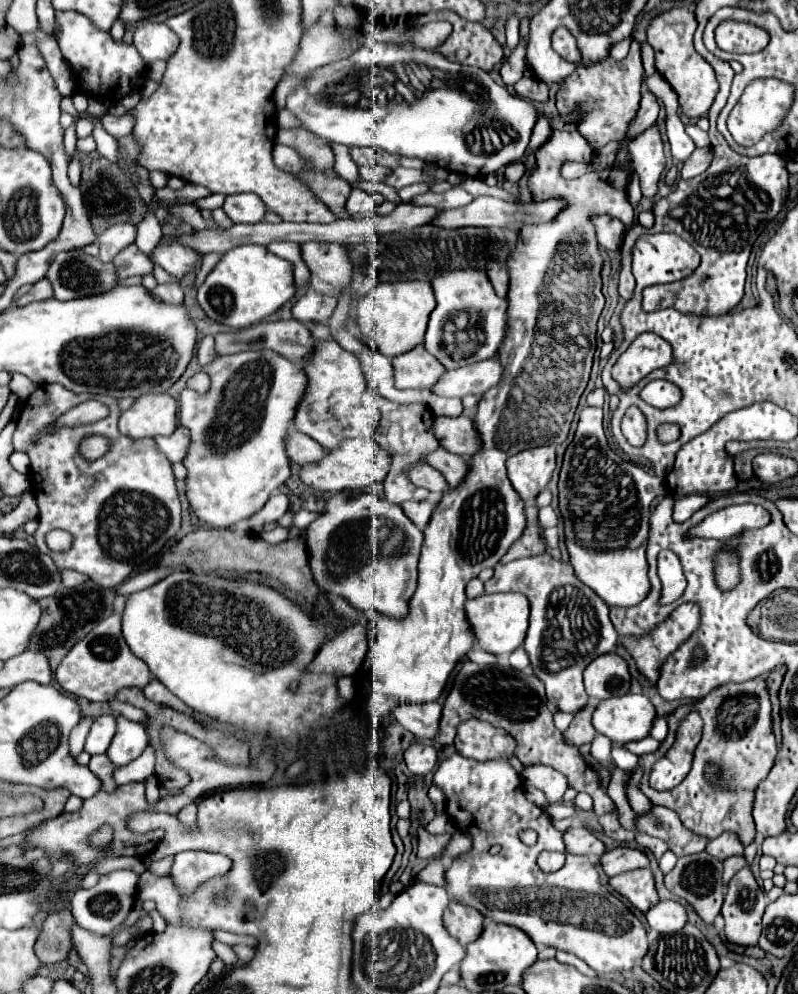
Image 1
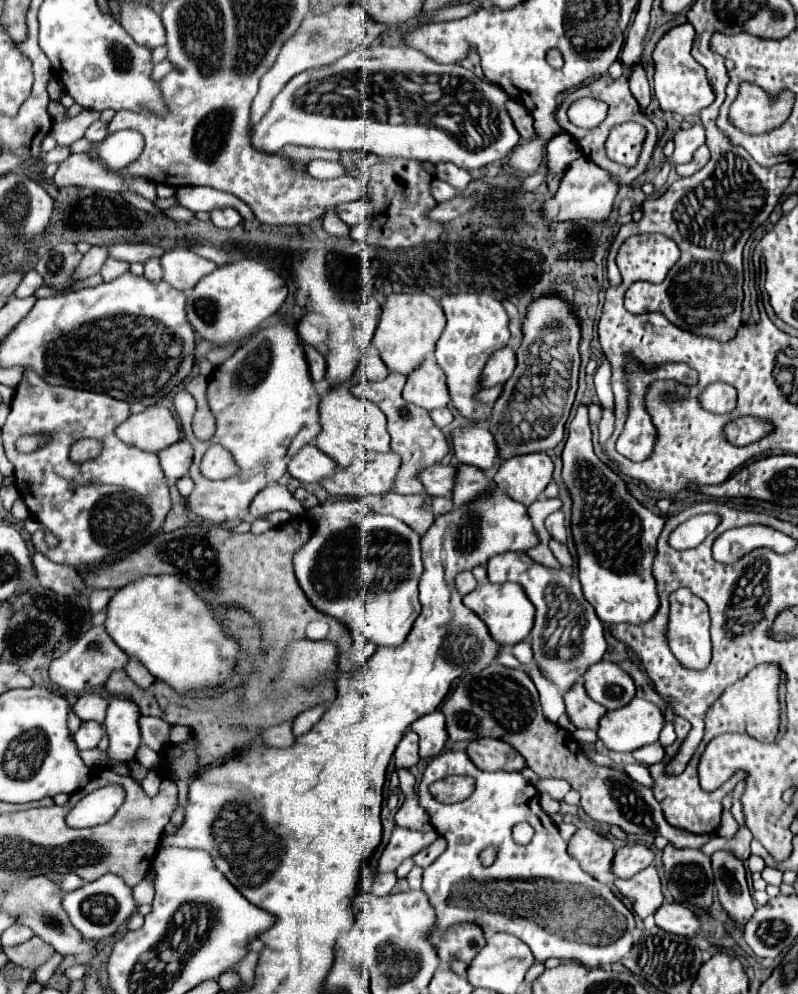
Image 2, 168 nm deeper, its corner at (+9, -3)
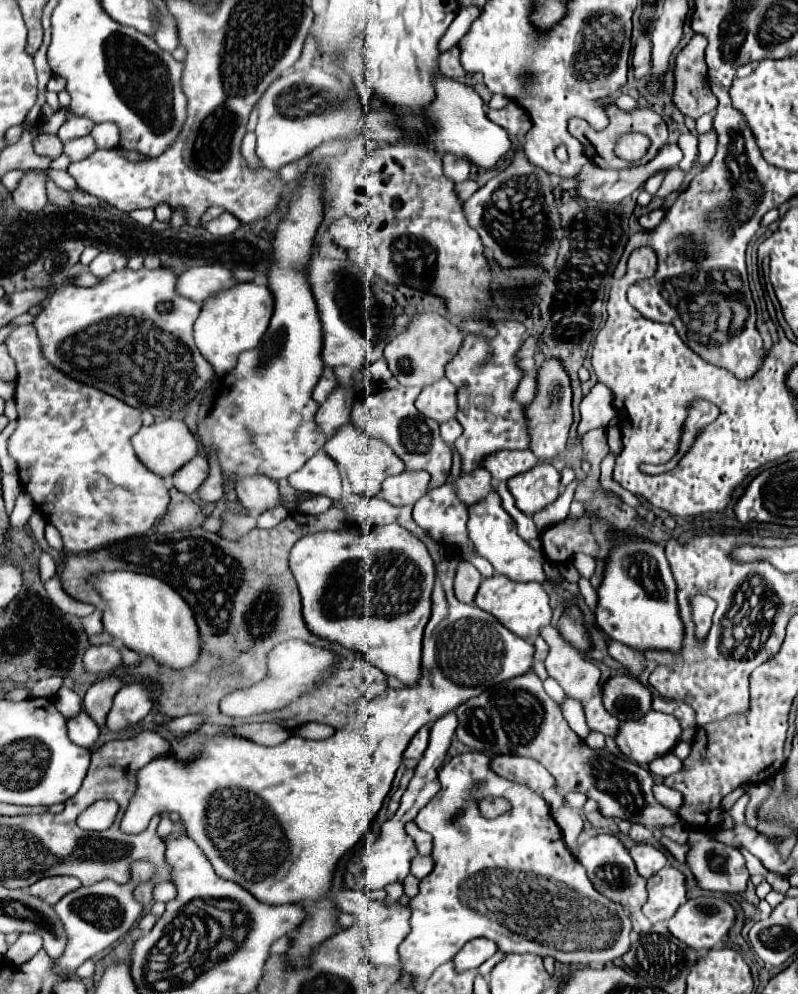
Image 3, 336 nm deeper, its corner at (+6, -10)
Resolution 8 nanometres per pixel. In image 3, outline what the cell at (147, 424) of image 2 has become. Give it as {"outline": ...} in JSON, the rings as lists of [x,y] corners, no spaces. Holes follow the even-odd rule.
{"outline":[[[165,419],[157,421],[149,427],[141,427],[139,433],[131,439],[135,453],[139,461],[155,475],[163,477],[165,481],[171,481],[171,477],[185,465],[189,463],[195,455],[199,455],[199,441],[197,437],[187,429],[187,425],[179,419]]]}

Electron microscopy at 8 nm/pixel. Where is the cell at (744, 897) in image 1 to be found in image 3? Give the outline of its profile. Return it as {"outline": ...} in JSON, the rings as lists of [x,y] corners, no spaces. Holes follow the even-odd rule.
{"outline":[[[691,829],[689,839],[687,839],[689,851],[687,851],[687,863],[693,871],[693,875],[699,881],[699,887],[703,889],[719,889],[723,893],[743,893],[749,881],[749,873],[745,867],[743,855],[725,843],[715,841],[707,831],[701,829]]]}

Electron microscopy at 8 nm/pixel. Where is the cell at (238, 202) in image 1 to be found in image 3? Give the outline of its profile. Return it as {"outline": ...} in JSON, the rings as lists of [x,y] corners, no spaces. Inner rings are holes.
{"outline":[[[225,211],[225,213],[223,213],[223,215],[219,215],[217,219],[209,221],[209,223],[205,225],[205,229],[207,229],[211,235],[223,237],[223,235],[233,233],[239,225],[241,225],[241,223],[239,223],[239,219],[237,219],[235,215],[231,215],[231,213],[227,213],[227,211]]]}

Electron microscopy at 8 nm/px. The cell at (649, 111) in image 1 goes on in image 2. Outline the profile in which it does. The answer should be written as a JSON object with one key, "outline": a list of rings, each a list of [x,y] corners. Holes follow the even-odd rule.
{"outline":[[[638,64],[638,66],[634,66],[634,68],[632,68],[632,74],[630,74],[630,90],[632,90],[634,98],[638,100],[638,104],[640,104],[642,112],[646,112],[646,108],[648,108],[648,104],[650,104],[652,94],[650,94],[648,78],[646,78],[646,72],[644,72],[642,64]]]}

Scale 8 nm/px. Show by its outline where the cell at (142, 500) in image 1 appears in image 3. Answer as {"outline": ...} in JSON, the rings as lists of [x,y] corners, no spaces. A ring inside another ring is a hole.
{"outline":[[[19,325],[7,337],[9,355],[17,363],[17,429],[9,439],[9,453],[17,461],[17,473],[23,489],[33,497],[35,507],[53,523],[63,537],[63,553],[87,547],[97,551],[115,541],[145,535],[165,515],[169,491],[163,479],[145,471],[137,459],[131,437],[141,429],[141,411],[129,407],[121,399],[103,393],[91,385],[79,383],[53,367],[41,353],[41,343],[33,325]]]}

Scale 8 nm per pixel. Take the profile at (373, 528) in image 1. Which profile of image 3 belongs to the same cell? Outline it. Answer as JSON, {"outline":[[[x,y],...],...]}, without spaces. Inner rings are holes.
{"outline":[[[351,525],[341,531],[317,531],[303,535],[291,547],[289,567],[301,591],[303,621],[313,635],[363,653],[369,665],[399,679],[407,687],[417,685],[421,677],[423,629],[431,617],[431,591],[435,581],[435,563],[419,537],[399,525],[371,529]]]}

